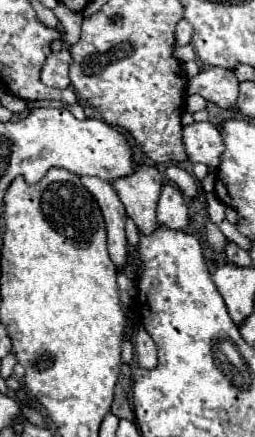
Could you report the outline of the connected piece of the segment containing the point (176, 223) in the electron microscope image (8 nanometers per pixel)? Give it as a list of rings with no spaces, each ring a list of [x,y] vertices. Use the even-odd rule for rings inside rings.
[[[164,186],[158,200],[158,224],[168,230],[186,230],[188,222],[188,206],[182,192],[176,186]]]

